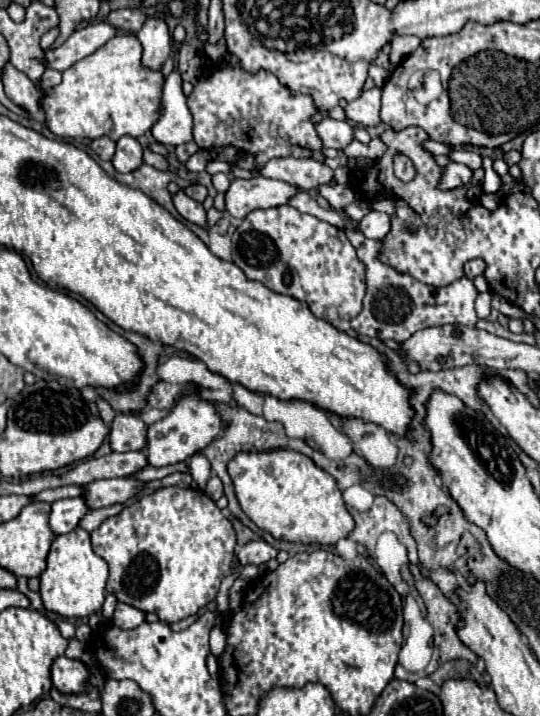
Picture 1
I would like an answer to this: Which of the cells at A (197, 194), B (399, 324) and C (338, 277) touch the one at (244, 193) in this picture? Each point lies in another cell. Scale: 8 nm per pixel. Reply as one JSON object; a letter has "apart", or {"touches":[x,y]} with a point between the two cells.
{"A":"apart","B":{"touches":[293,196]},"C":{"touches":[265,209]}}

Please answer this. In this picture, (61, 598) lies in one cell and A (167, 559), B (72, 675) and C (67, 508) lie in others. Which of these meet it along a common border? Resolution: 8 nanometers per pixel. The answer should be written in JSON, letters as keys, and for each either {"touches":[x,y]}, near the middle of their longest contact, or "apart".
{"A":{"touches":[103,559]},"B":"apart","C":{"touches":[69,532]}}

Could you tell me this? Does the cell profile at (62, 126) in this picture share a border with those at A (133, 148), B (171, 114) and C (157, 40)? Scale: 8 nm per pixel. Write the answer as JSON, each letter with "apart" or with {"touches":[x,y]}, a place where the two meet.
{"A":{"touches":[127,135]},"B":{"touches":[161,105]},"C":{"touches":[142,55]}}

